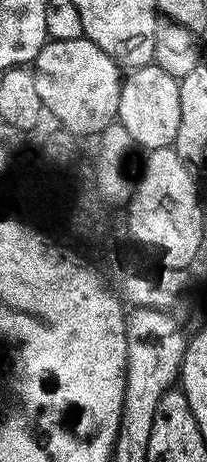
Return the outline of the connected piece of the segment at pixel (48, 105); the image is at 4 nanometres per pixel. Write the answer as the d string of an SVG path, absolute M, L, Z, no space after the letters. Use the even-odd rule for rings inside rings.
M85 36L80 39L47 40L38 52L38 58L32 62L32 72L36 79L36 88L44 99L44 107L51 118L54 117L63 125L65 132L70 135L94 133L100 135L112 123L118 121L120 107L120 91L124 80L123 70L107 55L96 47Z

